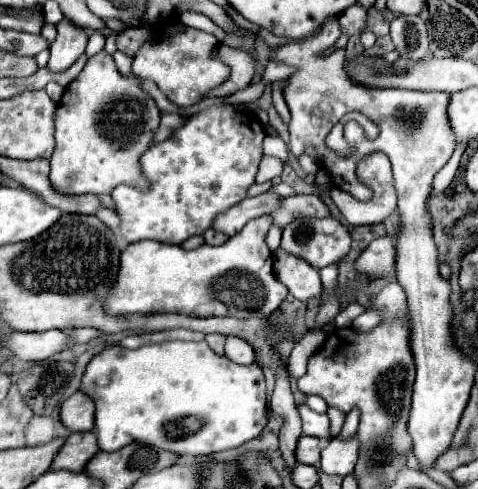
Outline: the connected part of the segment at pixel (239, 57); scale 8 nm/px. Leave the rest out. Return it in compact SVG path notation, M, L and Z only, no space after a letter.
M220 44L214 48L214 58L224 62L230 68L230 76L226 78L224 84L220 84L212 92L208 92L206 98L230 96L230 94L250 86L250 82L256 74L256 60L252 58L252 54L242 52L242 50L232 50L232 48Z

